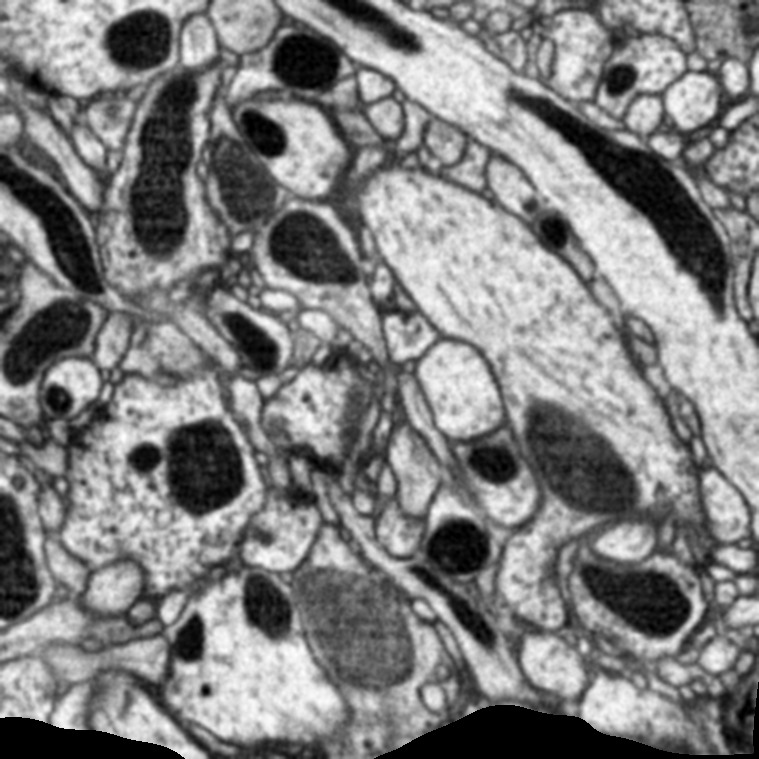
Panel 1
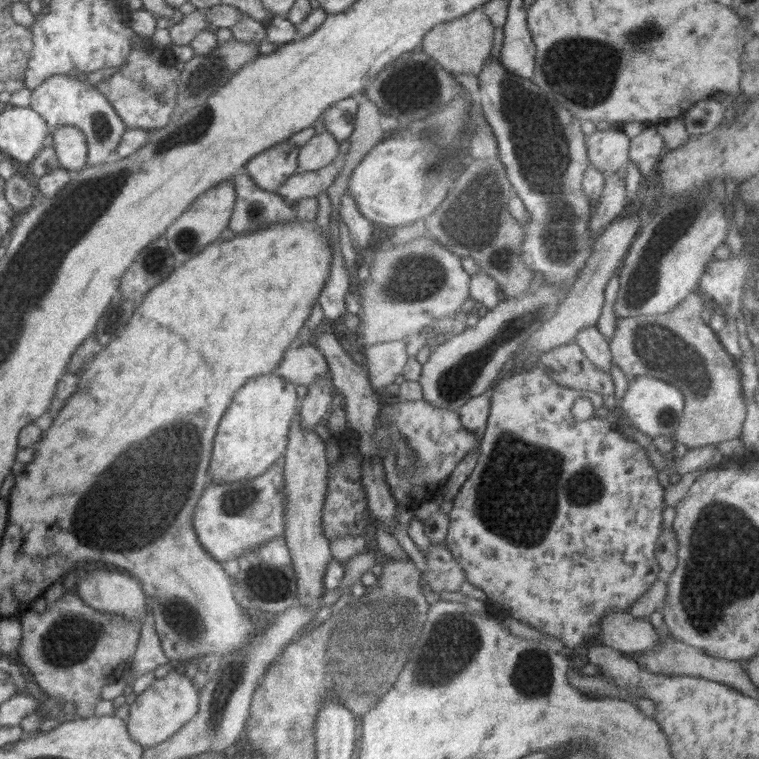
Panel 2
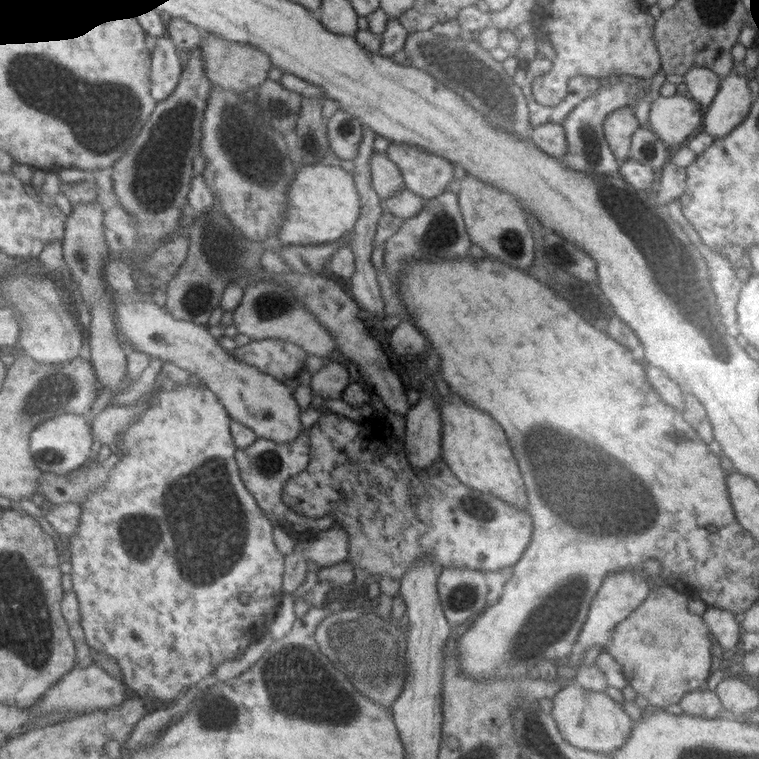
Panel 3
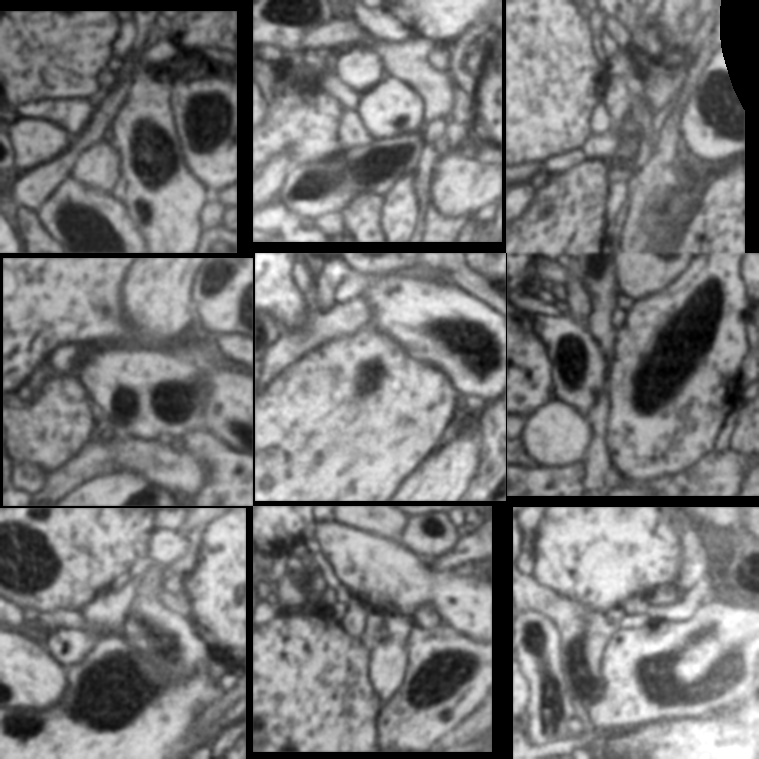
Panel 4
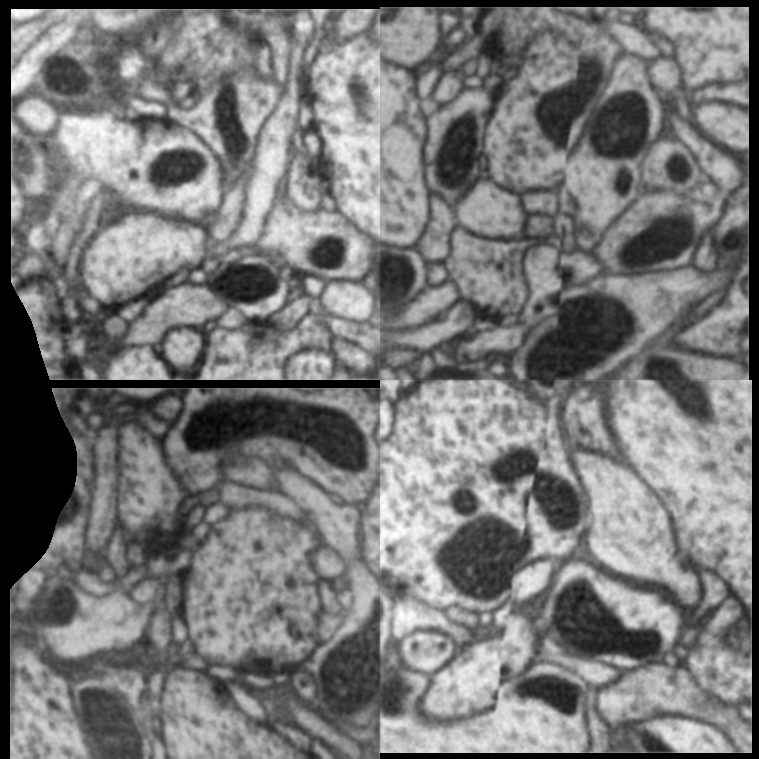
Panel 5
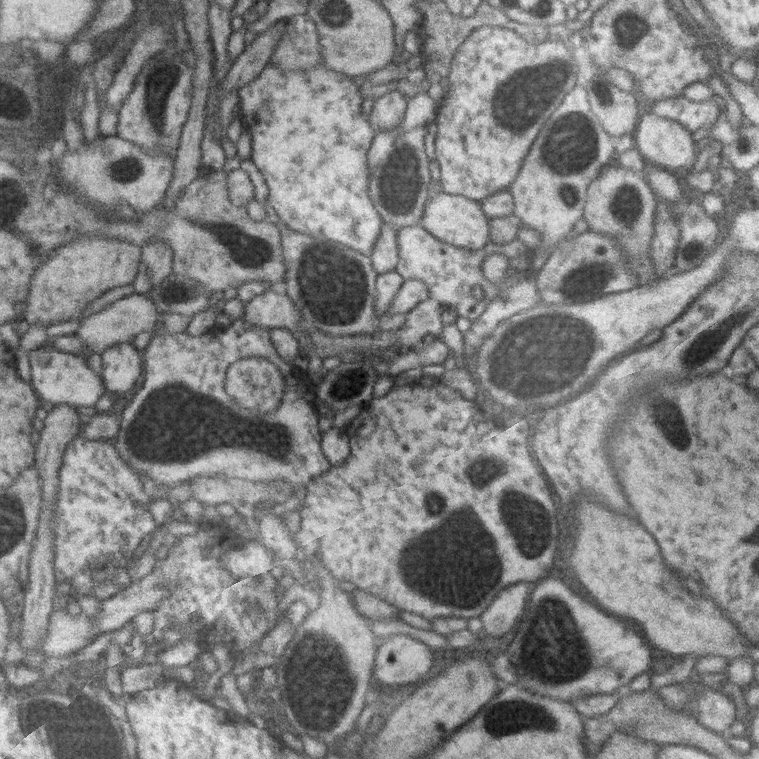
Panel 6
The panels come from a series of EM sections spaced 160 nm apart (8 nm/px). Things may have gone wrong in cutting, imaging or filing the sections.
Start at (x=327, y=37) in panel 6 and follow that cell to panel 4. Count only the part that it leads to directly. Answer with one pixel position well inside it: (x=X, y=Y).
(x=650, y=256)

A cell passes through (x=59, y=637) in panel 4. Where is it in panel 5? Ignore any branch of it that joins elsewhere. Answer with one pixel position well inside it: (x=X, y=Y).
(x=427, y=651)

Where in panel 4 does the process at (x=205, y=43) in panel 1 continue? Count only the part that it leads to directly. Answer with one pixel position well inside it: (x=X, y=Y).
(x=754, y=271)

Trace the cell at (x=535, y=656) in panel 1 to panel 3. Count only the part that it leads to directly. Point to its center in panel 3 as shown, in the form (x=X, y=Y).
(x=590, y=720)

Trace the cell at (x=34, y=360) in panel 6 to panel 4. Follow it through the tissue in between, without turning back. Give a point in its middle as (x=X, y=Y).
(x=390, y=109)

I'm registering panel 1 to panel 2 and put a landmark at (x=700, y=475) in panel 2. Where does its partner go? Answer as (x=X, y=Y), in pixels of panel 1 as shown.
(x=21, y=453)

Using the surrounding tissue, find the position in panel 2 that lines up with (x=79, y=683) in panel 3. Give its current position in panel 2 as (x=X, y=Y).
(x=660, y=639)

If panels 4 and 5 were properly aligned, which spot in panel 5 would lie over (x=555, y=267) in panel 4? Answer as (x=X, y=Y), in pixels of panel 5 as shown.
(x=481, y=35)

